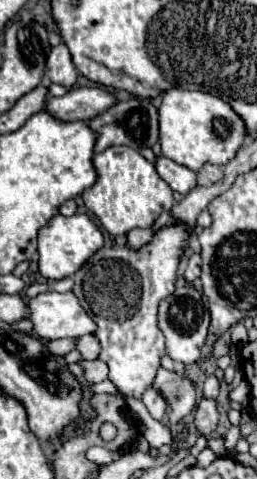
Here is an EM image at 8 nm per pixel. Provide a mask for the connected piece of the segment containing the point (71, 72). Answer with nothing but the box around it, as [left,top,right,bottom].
[45,42,77,88]

